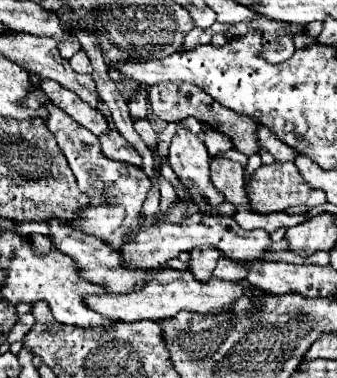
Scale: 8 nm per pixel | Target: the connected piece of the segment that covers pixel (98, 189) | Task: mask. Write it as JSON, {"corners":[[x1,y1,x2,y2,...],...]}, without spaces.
{"corners":[[30,75,30,95,26,95,26,99,22,99,24,107,46,107,48,117,44,119,46,127,54,133,60,151,64,153,64,157,68,159,68,165,72,169,72,173,76,175,78,187,80,191,84,191,90,197,90,205,108,205,108,203,116,203,118,199,112,197,114,193,110,191,124,191,124,209,126,209,126,225,132,225,138,217,138,213,142,211,142,203,148,195,150,189,150,179,146,177,146,173,140,167,122,163,122,161,112,161,108,159,102,149,100,149,100,141,96,135,92,135,88,129,84,129,80,123,76,123,68,113,64,113,62,109,54,107,50,103,50,99,46,99,46,95,42,95,40,83,42,77,40,75]]}

